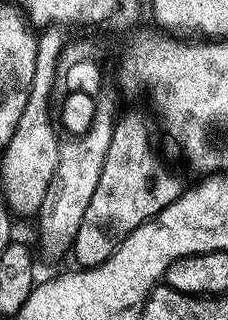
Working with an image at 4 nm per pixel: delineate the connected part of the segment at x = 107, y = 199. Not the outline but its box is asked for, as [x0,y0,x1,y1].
[71,112,186,269]

